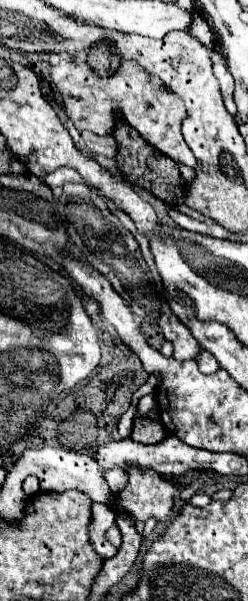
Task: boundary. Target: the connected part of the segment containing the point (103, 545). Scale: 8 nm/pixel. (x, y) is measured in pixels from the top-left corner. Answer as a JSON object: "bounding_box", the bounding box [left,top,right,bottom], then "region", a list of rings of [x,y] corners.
{"bounding_box":[90,537,116,559],"region":[[[90,537],[90,541],[92,541],[92,547],[104,557],[104,559],[110,559],[110,557],[114,557],[116,555],[116,547],[106,539],[106,537]]]}

